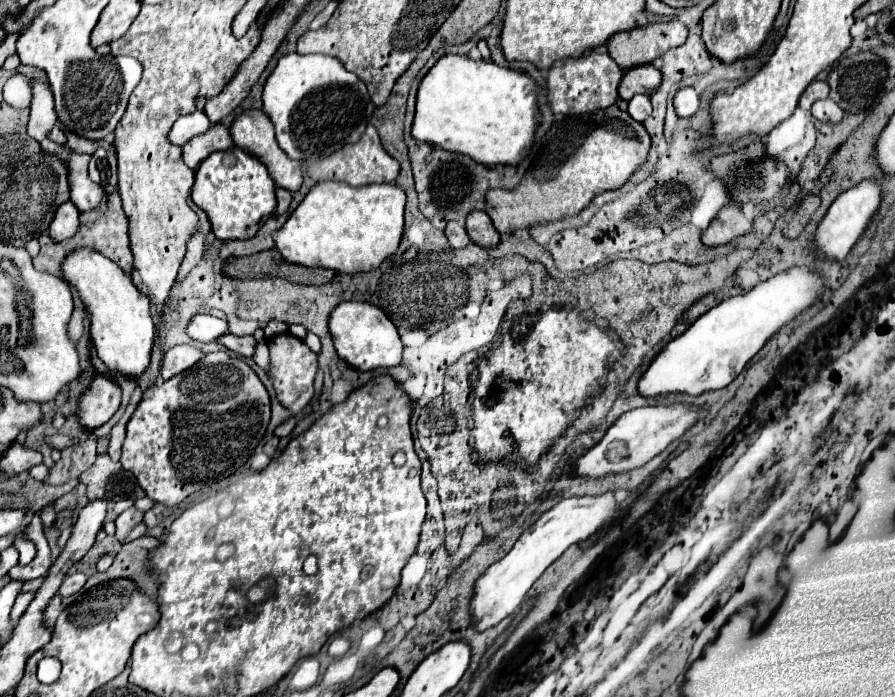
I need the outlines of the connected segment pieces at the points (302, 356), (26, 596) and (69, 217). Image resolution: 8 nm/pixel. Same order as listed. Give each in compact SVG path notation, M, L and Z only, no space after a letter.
M290 332L270 338L268 348L270 348L270 378L276 396L282 402L282 406L286 406L292 414L298 414L304 406L310 404L314 396L314 376L318 372L318 362L316 362L318 356Z
M22 592L22 594L18 594L18 598L16 598L16 602L14 602L14 608L12 608L12 622L18 622L18 620L22 618L24 610L26 610L28 604L34 600L34 594L36 594L36 592Z
M72 202L62 204L58 208L58 212L56 212L50 228L48 228L52 240L60 242L60 240L70 238L76 232L76 228L78 228L78 216L80 216L80 212L78 212L78 208Z

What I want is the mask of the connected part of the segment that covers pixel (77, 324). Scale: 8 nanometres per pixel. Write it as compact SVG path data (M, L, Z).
M80 306L80 308L74 308L74 314L72 314L72 320L70 320L70 336L74 342L80 340L82 332L84 332L84 314L86 314L86 308Z

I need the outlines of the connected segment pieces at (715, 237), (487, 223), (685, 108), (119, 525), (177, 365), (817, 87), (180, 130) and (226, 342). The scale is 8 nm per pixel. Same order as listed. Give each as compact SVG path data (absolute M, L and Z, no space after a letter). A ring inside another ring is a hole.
M730 204L718 212L718 216L708 226L708 230L702 234L702 244L710 248L724 246L734 238L748 234L750 230L752 230L752 222L742 214L740 208Z
M470 212L470 216L466 218L466 232L470 240L482 248L494 248L500 244L500 234L486 212Z
M682 88L676 92L674 96L674 108L676 108L676 114L680 118L692 118L696 116L698 108L700 108L700 96L694 88Z
M130 508L126 512L122 512L118 518L116 518L116 534L114 534L114 540L118 544L124 544L126 536L132 532L134 526L138 526L144 518L144 512L136 510L136 508Z
M176 346L176 348L170 348L164 358L162 358L162 368L160 368L160 376L164 380L170 380L172 376L192 368L196 362L202 360L202 350L194 348L194 346Z
M814 80L814 82L804 90L804 94L802 94L802 98L800 98L800 108L802 108L802 110L810 110L810 106L812 106L816 100L826 98L826 96L828 96L828 84Z
M192 112L192 114L180 116L180 118L174 122L172 130L170 130L172 144L182 146L182 144L186 144L188 140L192 140L194 136L204 134L208 128L210 128L210 122L208 122L208 118L206 118L204 112Z
M226 334L220 340L222 346L226 346L228 350L242 354L242 356L254 356L256 350L256 340L254 336L234 336L234 334Z

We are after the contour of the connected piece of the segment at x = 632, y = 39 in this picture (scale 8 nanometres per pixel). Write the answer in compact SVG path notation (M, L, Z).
M678 20L636 26L628 32L614 34L608 40L608 54L622 70L628 70L652 64L670 48L682 46L686 38L688 30Z

